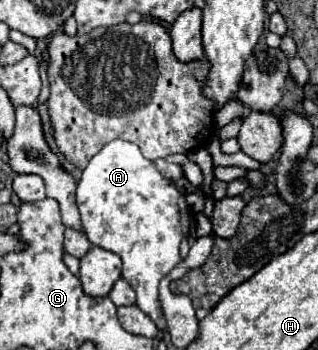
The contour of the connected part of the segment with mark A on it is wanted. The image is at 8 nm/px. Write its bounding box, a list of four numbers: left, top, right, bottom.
[77,140,193,330]

